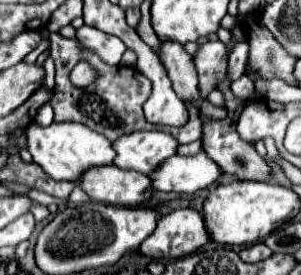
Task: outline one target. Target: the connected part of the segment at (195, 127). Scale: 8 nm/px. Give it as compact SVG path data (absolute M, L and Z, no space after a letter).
M187 104L187 112L189 112L189 122L185 126L181 126L181 130L177 130L177 142L179 144L189 144L189 142L195 142L195 140L201 140L201 118L199 118L199 112L195 110L193 104Z

